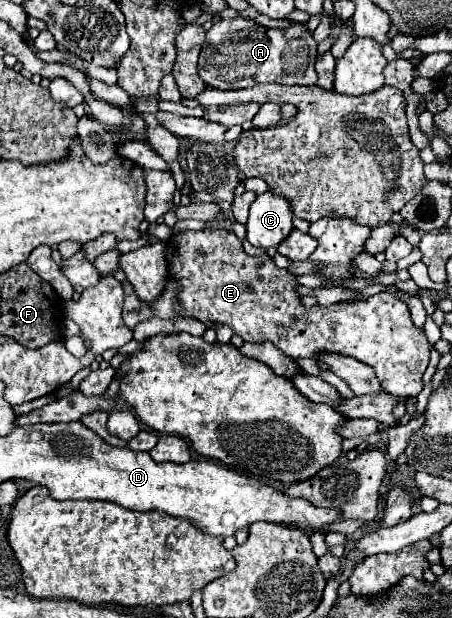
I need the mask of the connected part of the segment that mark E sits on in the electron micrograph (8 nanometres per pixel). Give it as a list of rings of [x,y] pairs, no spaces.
[[[185,230],[173,234],[167,240],[167,264],[169,282],[173,282],[173,286],[177,286],[177,290],[185,294],[185,316],[203,322],[207,328],[225,324],[245,342],[271,342],[293,360],[317,358],[319,352],[337,352],[343,356],[351,356],[359,362],[369,364],[375,370],[381,388],[393,396],[409,398],[417,396],[423,390],[423,374],[427,370],[431,344],[423,328],[417,328],[413,324],[407,304],[401,300],[397,302],[397,298],[387,292],[375,294],[361,302],[339,302],[327,308],[305,308],[295,294],[297,278],[287,270],[277,268],[267,254],[247,256],[243,252],[241,240],[227,230]]]

